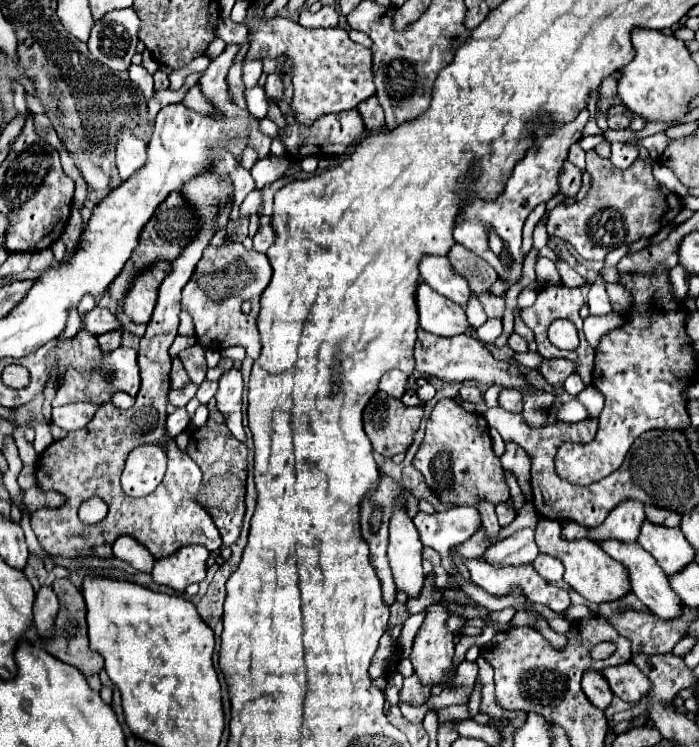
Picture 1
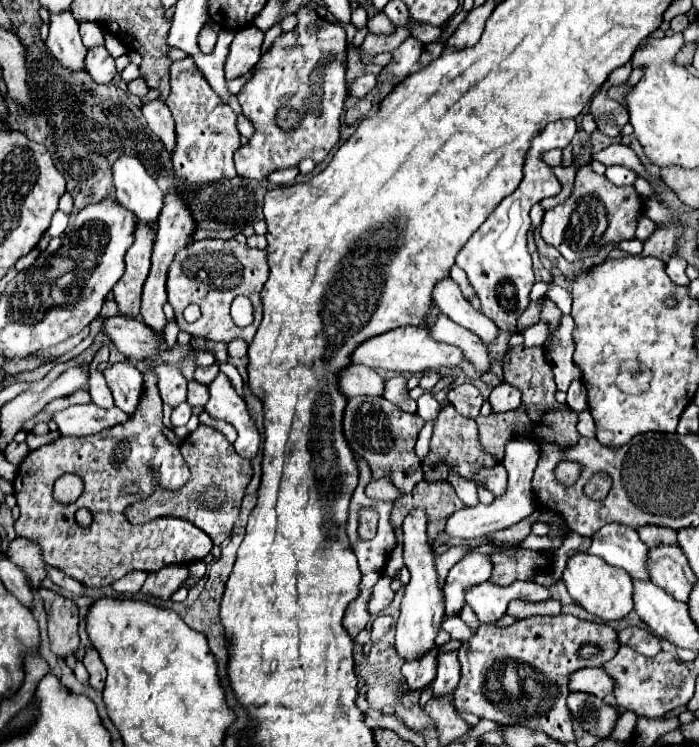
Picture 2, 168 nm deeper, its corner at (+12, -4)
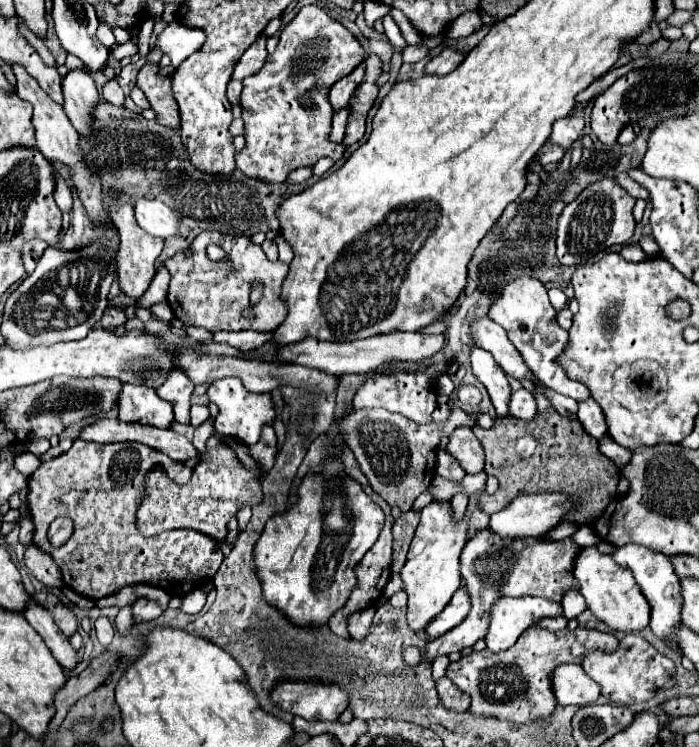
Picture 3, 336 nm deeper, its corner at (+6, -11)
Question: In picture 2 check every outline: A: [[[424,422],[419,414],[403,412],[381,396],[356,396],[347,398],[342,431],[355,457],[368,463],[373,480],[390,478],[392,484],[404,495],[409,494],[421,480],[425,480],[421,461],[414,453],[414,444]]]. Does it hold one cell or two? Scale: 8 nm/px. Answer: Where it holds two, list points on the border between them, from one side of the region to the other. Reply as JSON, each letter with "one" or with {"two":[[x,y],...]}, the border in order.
{"A":"one"}

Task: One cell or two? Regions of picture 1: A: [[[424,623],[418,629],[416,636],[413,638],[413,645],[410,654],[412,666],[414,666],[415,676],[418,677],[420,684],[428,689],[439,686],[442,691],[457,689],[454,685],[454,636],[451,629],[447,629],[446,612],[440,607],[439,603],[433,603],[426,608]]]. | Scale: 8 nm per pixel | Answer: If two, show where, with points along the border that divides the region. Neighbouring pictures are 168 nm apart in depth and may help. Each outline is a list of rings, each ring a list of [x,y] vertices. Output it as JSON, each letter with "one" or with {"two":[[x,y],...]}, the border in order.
{"A":"one"}

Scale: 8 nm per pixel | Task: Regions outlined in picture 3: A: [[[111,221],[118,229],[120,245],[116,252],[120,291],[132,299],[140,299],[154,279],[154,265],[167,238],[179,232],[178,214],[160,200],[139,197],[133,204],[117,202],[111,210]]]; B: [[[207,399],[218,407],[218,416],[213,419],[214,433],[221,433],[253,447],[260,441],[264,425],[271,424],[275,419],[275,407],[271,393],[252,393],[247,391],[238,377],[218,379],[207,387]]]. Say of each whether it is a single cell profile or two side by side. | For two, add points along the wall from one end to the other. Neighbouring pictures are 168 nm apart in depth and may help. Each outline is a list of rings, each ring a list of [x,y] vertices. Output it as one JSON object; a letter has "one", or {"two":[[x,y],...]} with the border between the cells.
{"A":{"two":[[133,204],[132,207],[137,224],[147,234],[152,234],[163,240]]},"B":"one"}

